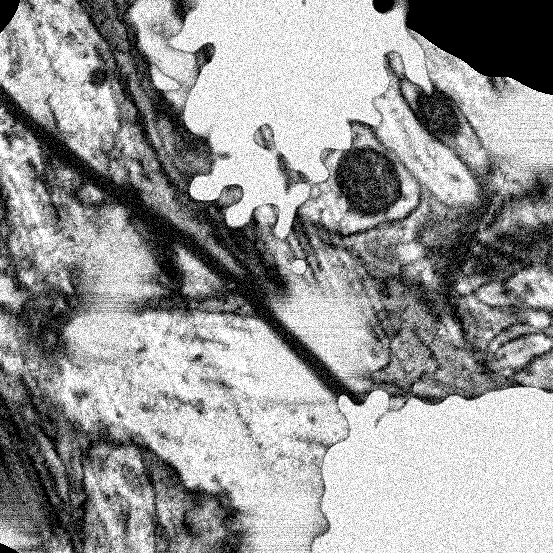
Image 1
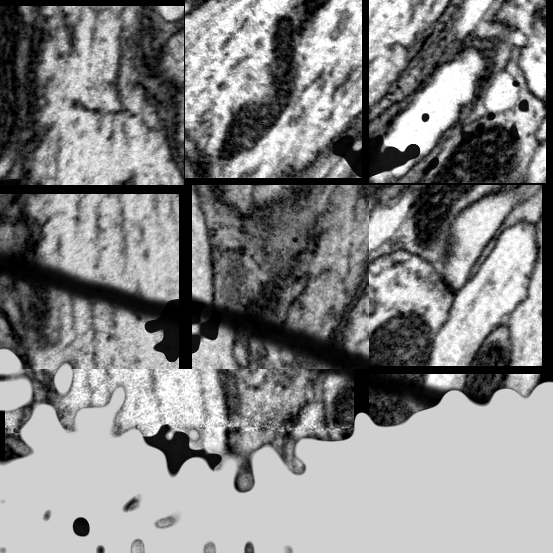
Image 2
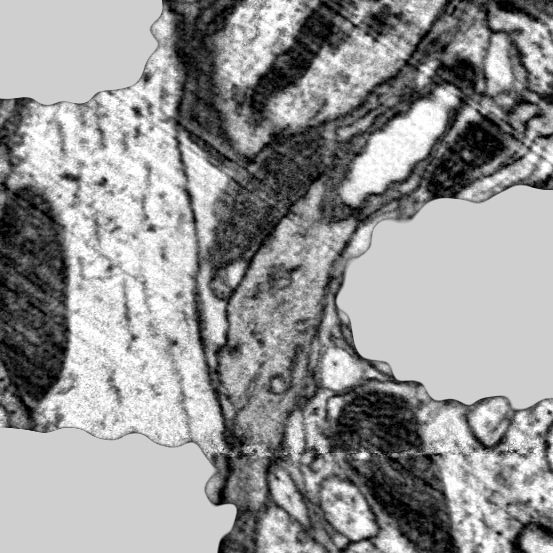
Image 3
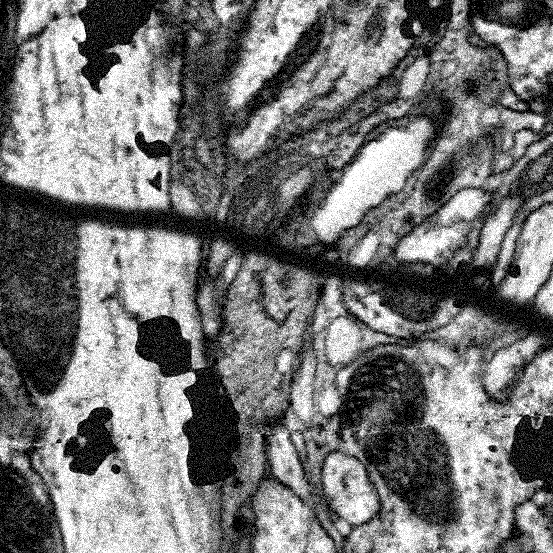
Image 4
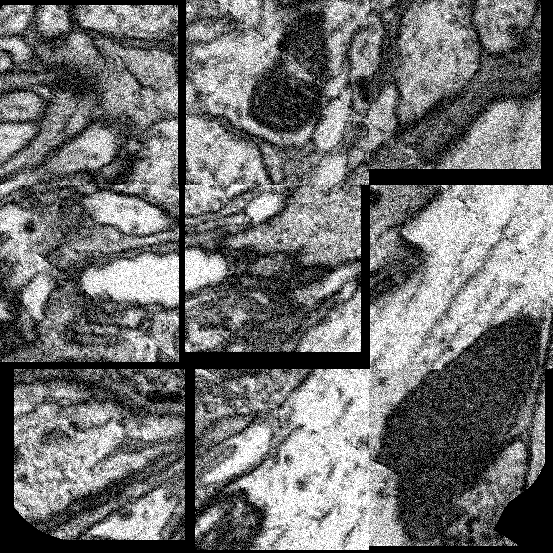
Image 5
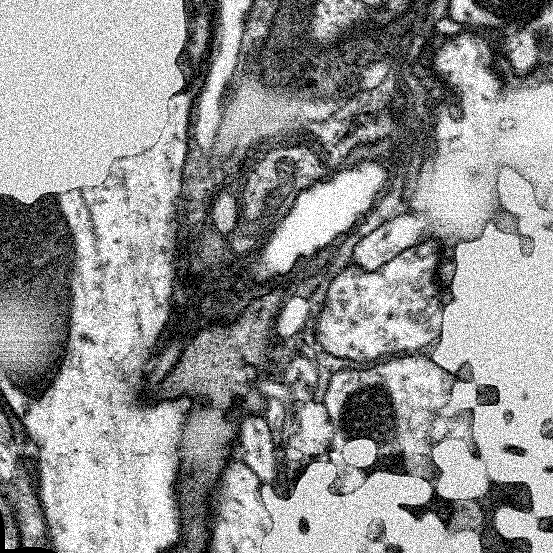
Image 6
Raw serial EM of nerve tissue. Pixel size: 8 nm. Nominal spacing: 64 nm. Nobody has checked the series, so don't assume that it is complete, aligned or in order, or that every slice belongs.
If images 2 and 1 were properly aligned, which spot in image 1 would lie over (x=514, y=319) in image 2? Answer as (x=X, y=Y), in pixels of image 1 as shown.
(x=397, y=63)

